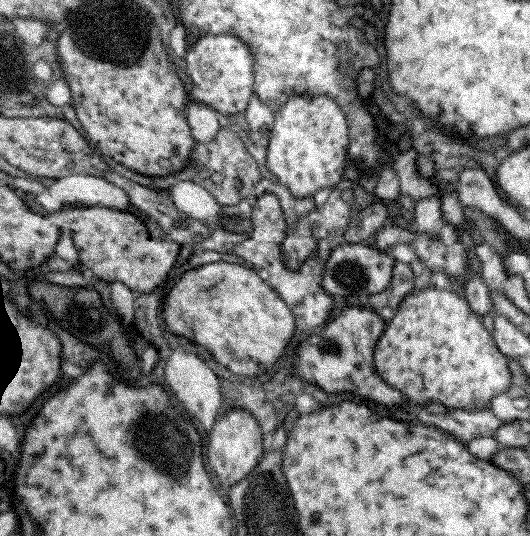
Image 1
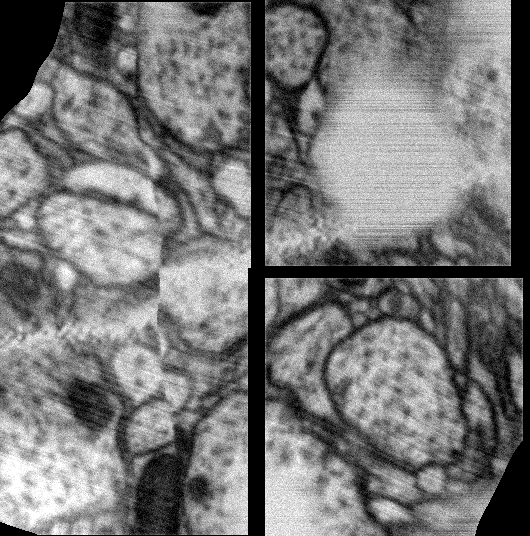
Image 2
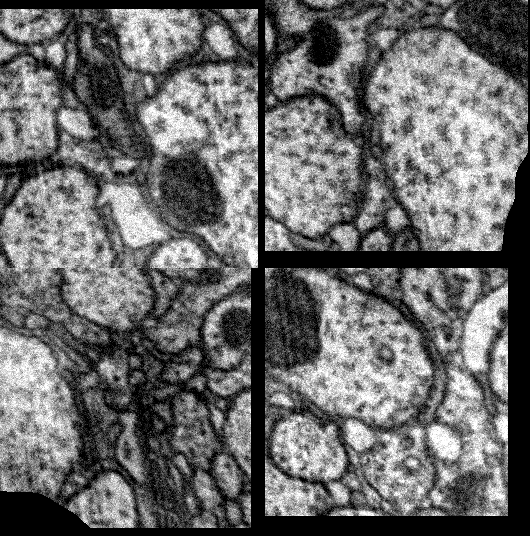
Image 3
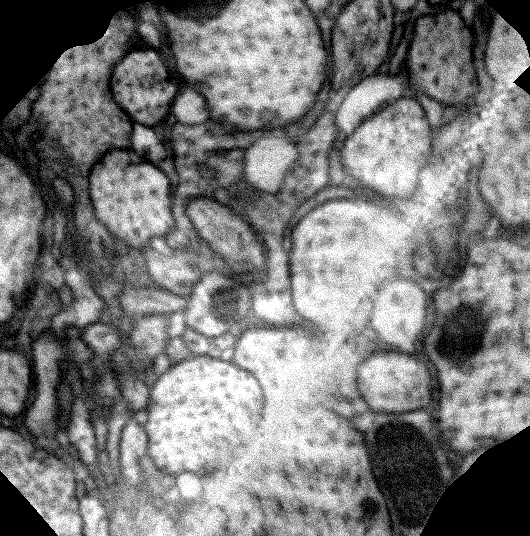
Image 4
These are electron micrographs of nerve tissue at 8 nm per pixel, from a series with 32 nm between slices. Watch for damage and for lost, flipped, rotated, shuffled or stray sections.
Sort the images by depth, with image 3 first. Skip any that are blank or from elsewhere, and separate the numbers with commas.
3, 1, 4, 2

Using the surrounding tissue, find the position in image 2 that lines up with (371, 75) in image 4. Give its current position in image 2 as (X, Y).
(98, 157)

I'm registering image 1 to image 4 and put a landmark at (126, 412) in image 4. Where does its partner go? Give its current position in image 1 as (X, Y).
(492, 304)

